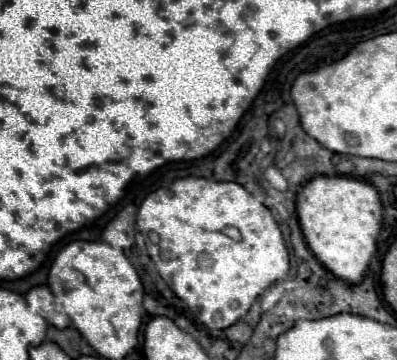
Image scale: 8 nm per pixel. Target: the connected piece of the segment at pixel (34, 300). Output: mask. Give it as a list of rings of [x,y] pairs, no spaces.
[[[38,285],[38,287],[32,287],[28,293],[26,293],[26,303],[30,307],[34,307],[36,311],[40,311],[40,315],[44,315],[44,319],[48,323],[52,323],[54,327],[58,329],[66,329],[70,325],[70,319],[64,315],[64,313],[58,313],[56,311],[56,305],[54,305],[54,295],[50,293],[50,289],[46,285]]]

